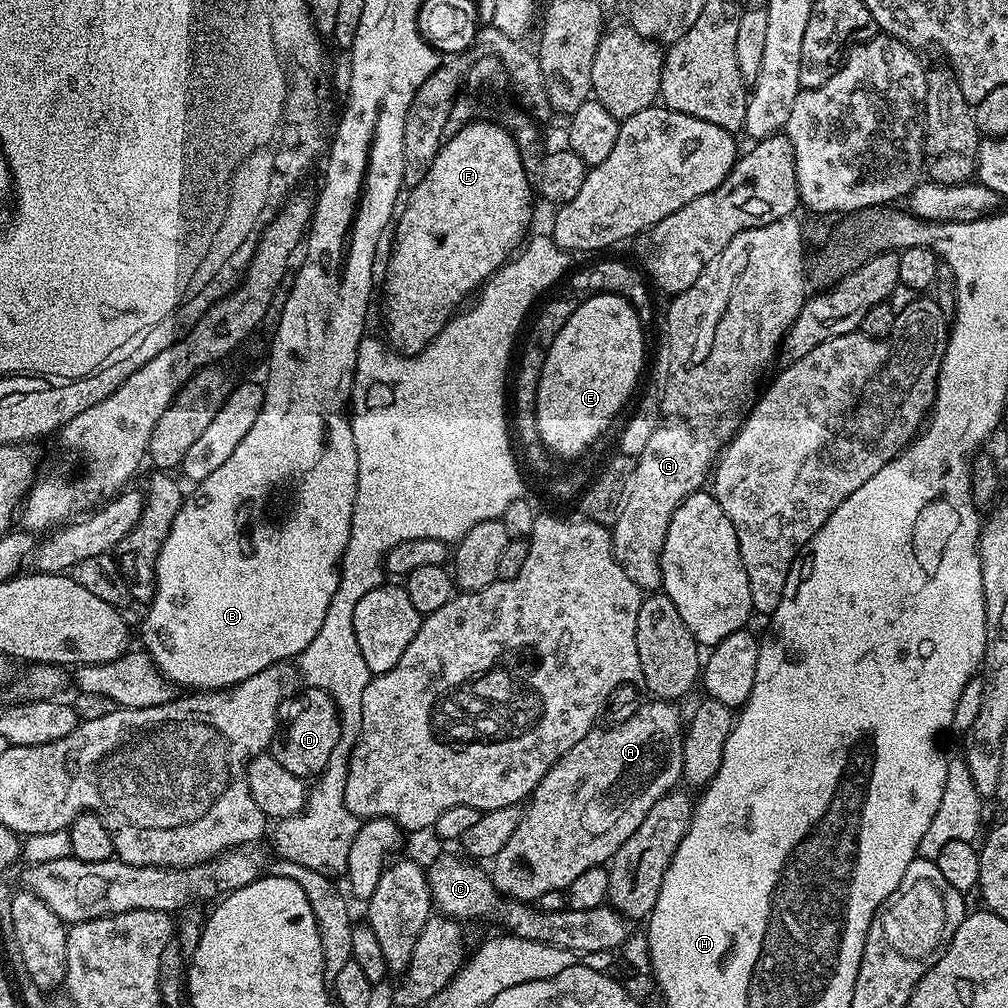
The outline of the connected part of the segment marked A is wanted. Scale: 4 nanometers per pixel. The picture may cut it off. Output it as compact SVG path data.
M655 698L649 699L649 701L649 704L642 705L629 720L624 720L621 724L614 725L613 728L593 727L592 731L586 734L586 738L582 738L582 742L570 746L570 750L566 750L566 754L562 754L562 758L558 758L558 762L552 764L552 769L544 775L542 782L538 782L538 786L526 801L526 807L523 809L517 829L491 861L490 875L501 896L509 900L536 902L542 897L542 894L547 894L550 891L563 893L570 886L570 882L574 882L574 878L578 878L578 874L597 866L607 865L611 861L612 855L622 846L622 842L626 842L626 838L630 838L630 834L634 834L634 830L638 830L638 826L642 826L642 818L646 818L646 814L650 814L650 806L654 806L654 802L658 802L681 783L685 721L682 716L680 720L680 712L676 709L675 703Z

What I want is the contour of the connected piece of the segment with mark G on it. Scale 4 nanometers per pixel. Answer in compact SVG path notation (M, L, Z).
M664 422L654 430L642 454L635 457L636 469L630 474L630 482L626 482L620 512L610 528L618 566L642 590L661 587L660 551L666 542L670 518L674 518L674 510L685 498L705 487L718 456L714 441L696 440L684 424L687 423Z

